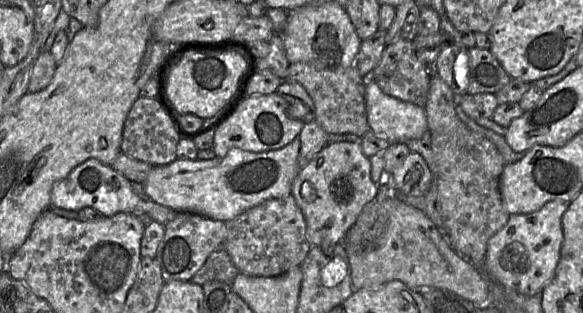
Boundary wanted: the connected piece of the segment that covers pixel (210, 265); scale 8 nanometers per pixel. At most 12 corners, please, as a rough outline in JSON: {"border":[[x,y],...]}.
{"border":[[224,247],[214,250],[191,282],[232,285],[240,273]]}

